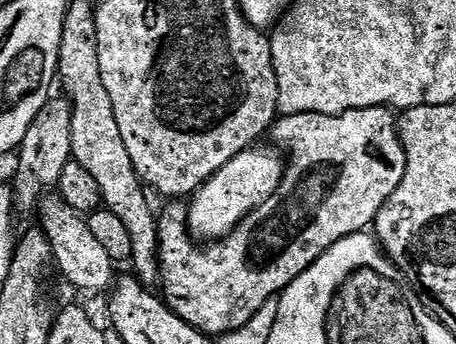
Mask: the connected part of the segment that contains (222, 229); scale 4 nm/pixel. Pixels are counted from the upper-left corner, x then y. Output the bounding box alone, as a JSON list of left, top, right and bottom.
[188,147,286,241]

